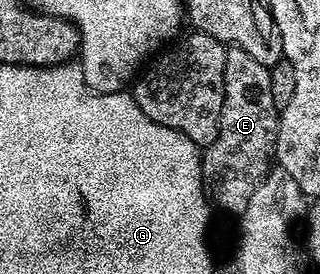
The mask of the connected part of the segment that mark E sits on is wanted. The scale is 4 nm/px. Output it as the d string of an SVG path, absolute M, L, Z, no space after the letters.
M238 47L228 48L223 74L225 75L225 99L221 103L219 134L217 139L213 139L211 145L202 150L203 180L209 190L209 197L214 208L238 215L245 211L245 207L249 207L249 199L253 199L253 191L257 191L257 187L265 179L267 172L273 168L281 110L273 105L270 68L257 63L257 59L249 55L249 51L241 51Z

